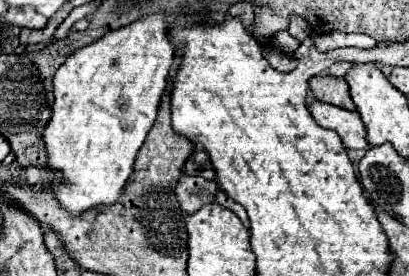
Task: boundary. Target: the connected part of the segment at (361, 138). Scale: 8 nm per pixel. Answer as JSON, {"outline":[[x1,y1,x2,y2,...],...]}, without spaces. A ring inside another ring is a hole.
{"outline":[[321,101,311,103,309,111,321,127,337,131,347,149,369,149,365,125,357,111,345,111,341,107,333,107]]}

